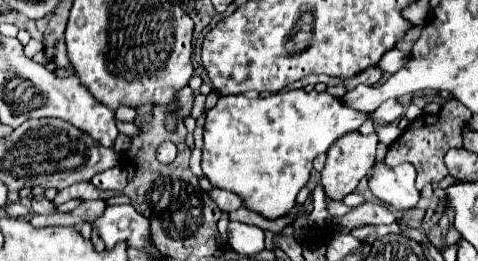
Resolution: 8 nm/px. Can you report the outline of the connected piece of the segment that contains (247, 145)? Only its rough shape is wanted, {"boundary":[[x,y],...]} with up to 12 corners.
{"boundary":[[326,91],[220,97],[202,171],[246,209],[294,207],[312,159],[368,119]]}

